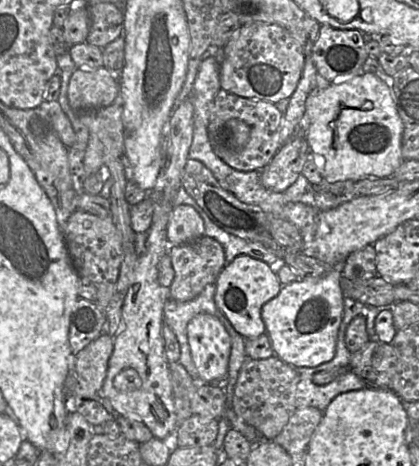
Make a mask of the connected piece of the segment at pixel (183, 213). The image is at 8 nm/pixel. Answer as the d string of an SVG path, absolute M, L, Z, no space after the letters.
M188 204L175 206L167 226L170 245L190 243L203 236L204 221L199 213Z

